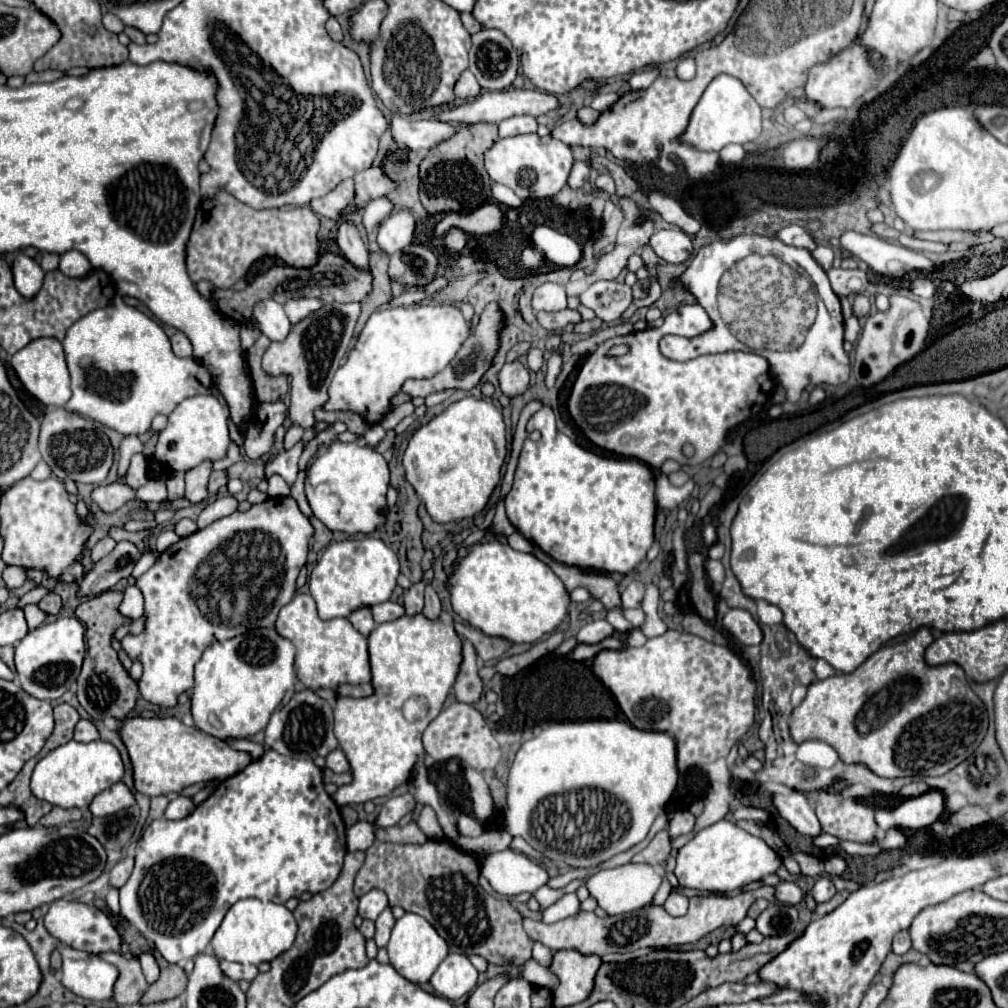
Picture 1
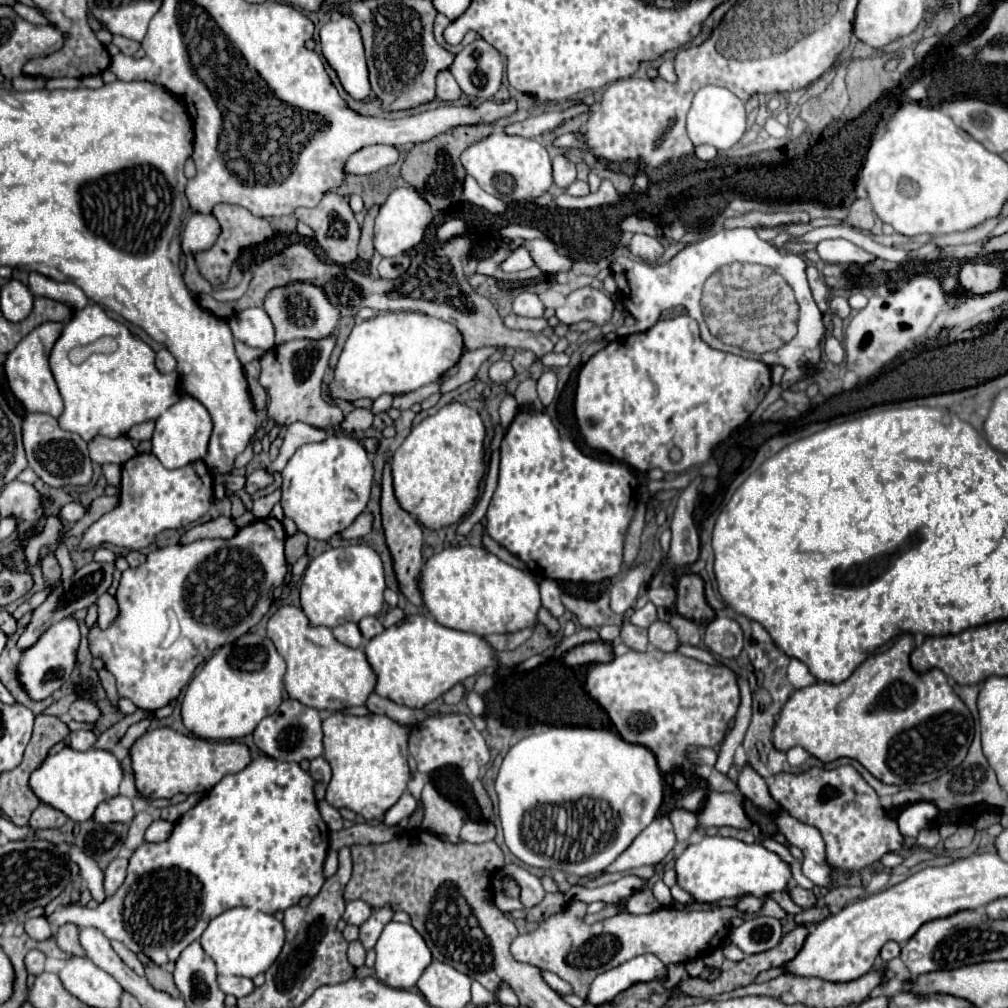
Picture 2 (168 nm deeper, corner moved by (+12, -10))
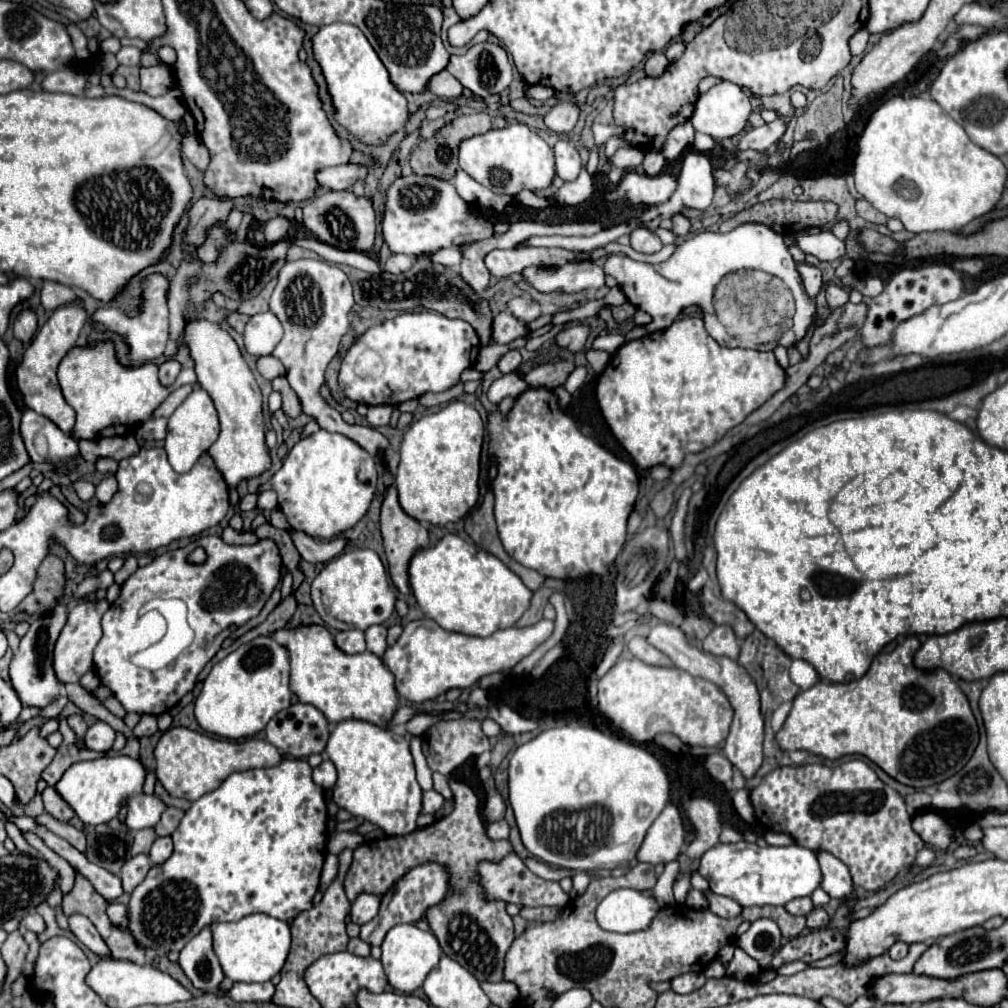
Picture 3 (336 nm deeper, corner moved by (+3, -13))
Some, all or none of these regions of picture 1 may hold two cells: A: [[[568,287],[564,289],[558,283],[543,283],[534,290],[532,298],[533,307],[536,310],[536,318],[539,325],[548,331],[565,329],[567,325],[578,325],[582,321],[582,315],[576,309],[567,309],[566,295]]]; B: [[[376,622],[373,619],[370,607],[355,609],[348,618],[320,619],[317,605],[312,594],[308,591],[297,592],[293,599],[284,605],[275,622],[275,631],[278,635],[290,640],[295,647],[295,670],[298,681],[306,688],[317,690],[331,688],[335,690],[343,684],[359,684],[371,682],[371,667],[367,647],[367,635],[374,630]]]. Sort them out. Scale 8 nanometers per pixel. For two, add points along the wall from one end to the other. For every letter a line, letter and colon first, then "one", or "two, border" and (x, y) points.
A: two, border (566, 308), (555, 311), (536, 311)
B: two, border (347, 618), (359, 632), (366, 636)

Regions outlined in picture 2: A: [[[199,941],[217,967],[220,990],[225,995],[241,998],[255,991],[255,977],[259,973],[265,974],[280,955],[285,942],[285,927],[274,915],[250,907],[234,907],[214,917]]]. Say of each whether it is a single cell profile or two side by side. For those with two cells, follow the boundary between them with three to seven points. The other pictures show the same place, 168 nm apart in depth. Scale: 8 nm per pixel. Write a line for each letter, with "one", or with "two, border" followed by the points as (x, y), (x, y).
A: two, border (218, 975), (237, 975), (253, 979)

